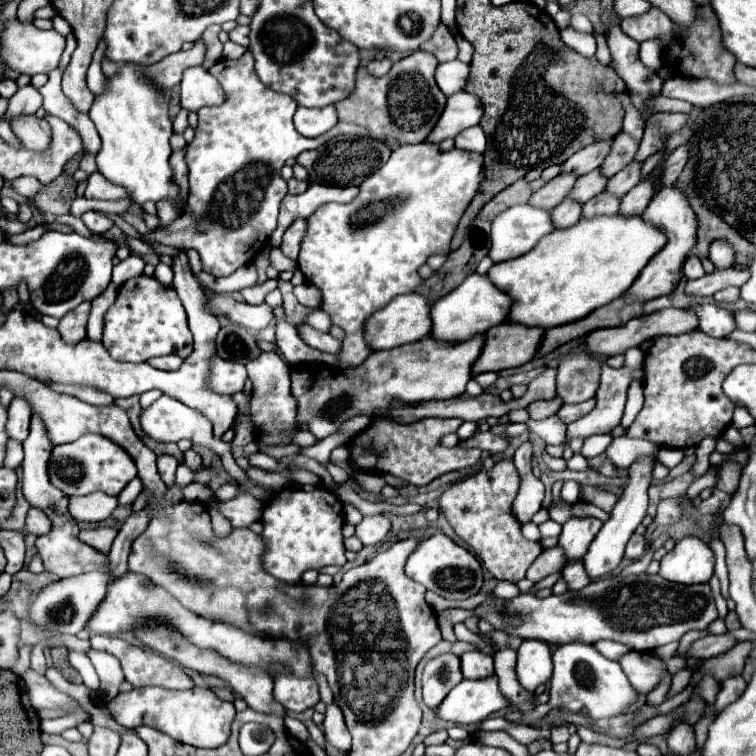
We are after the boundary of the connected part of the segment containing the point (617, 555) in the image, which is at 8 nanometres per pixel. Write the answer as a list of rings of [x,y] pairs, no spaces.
[[[641,457],[637,459],[631,467],[629,467],[629,483],[623,489],[623,495],[619,497],[617,505],[611,511],[611,517],[603,523],[601,531],[597,533],[597,537],[593,539],[589,551],[585,553],[583,561],[585,561],[585,571],[591,579],[597,579],[599,575],[609,575],[613,569],[619,567],[623,553],[625,553],[625,545],[629,541],[629,537],[635,533],[635,529],[641,525],[643,517],[647,515],[647,489],[649,489],[649,481],[651,477],[651,469],[653,469],[655,459],[653,457]]]

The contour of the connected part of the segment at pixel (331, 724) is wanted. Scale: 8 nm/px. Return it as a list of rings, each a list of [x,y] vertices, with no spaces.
[[[331,703],[327,707],[323,731],[325,731],[325,739],[327,739],[329,745],[333,745],[337,749],[343,749],[343,751],[349,751],[351,749],[351,735],[347,731],[343,711],[339,709],[337,703]]]

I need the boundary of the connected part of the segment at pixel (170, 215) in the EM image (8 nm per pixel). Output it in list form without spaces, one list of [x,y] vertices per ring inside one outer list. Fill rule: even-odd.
[[[161,201],[161,203],[157,203],[157,211],[159,211],[161,227],[169,225],[171,221],[175,221],[175,219],[179,217],[179,211],[177,211],[177,207],[175,207],[173,203],[169,203],[169,201]]]

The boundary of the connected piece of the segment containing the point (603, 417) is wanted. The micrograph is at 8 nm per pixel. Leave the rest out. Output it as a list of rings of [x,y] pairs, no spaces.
[[[633,347],[633,349],[627,349],[625,351],[625,365],[621,367],[621,369],[613,369],[613,367],[609,367],[607,363],[603,363],[601,365],[601,385],[599,385],[599,389],[597,389],[597,395],[595,395],[595,399],[597,399],[597,407],[591,411],[591,413],[587,413],[585,417],[581,417],[581,419],[577,419],[577,421],[573,421],[571,425],[569,425],[569,437],[589,437],[589,435],[599,435],[599,433],[609,433],[613,427],[617,427],[619,425],[619,421],[621,421],[621,417],[623,417],[623,409],[625,409],[625,401],[627,401],[627,389],[629,389],[629,383],[631,383],[631,371],[635,371],[635,369],[639,369],[641,365],[643,365],[643,351],[641,349],[637,349],[637,347]]]

